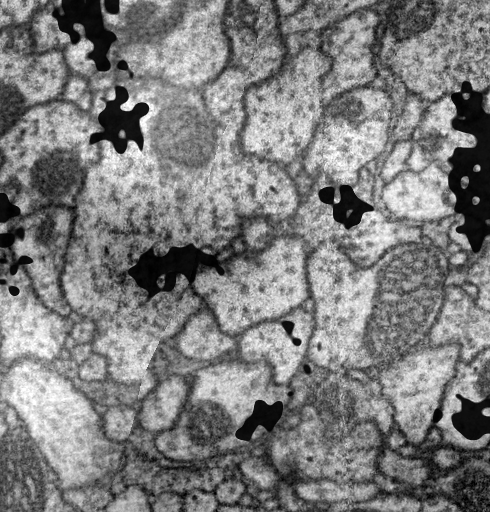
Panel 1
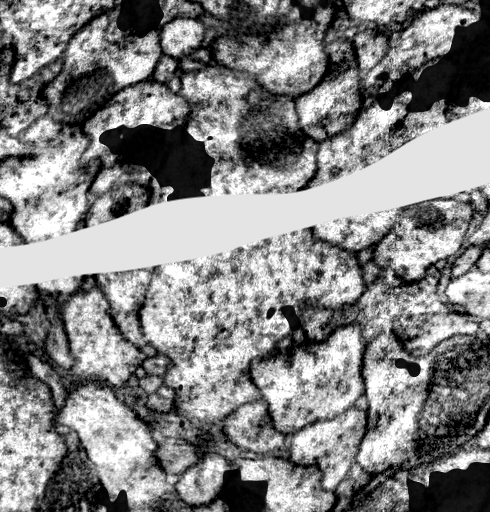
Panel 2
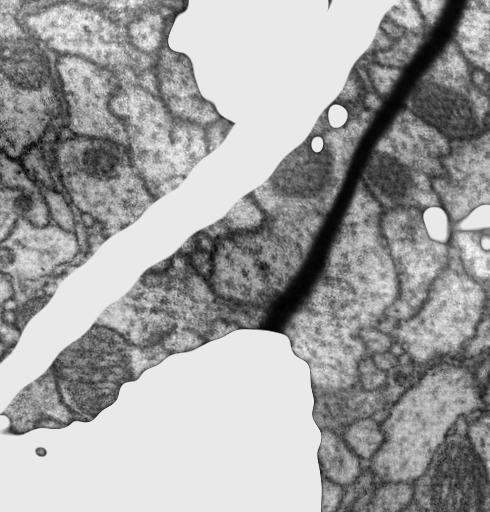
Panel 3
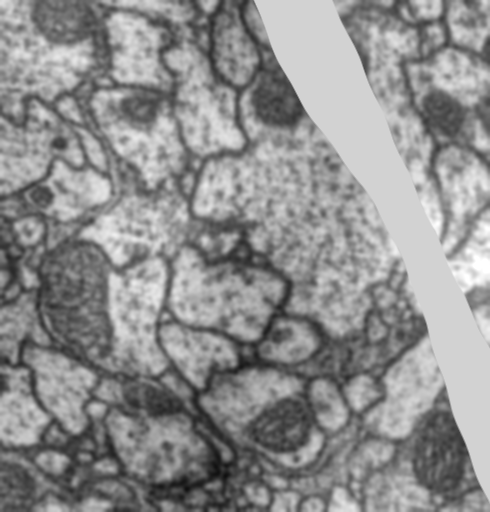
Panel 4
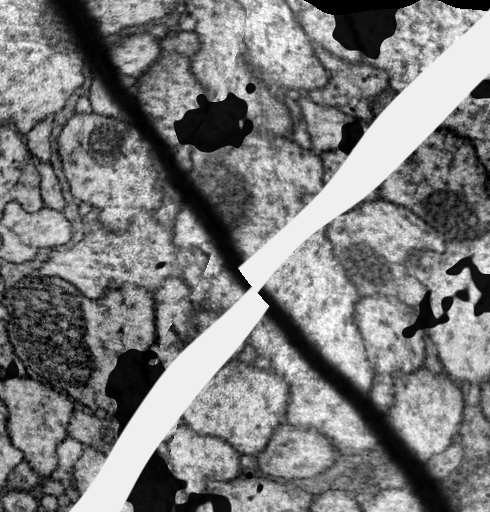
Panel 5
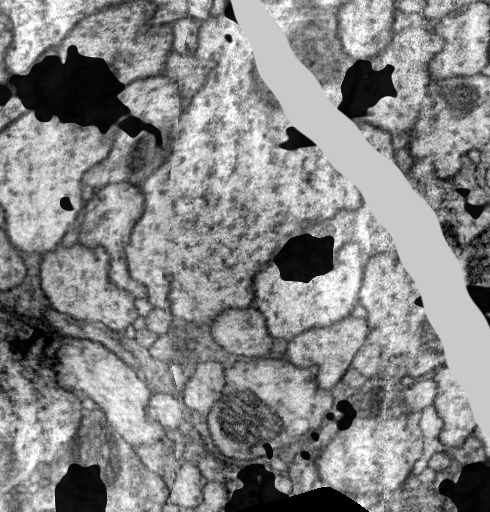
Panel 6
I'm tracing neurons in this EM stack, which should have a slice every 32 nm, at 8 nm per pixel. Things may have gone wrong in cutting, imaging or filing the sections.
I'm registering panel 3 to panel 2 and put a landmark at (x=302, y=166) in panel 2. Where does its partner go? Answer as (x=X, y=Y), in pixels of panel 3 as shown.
(x=266, y=191)

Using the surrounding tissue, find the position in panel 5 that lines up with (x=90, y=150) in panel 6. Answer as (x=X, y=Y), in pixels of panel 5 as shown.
(x=426, y=269)

